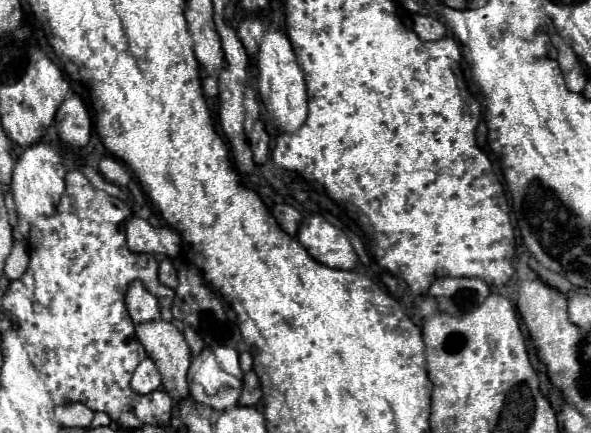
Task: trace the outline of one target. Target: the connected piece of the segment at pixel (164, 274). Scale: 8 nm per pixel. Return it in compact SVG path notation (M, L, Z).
M162 260L160 262L160 270L158 270L158 278L164 286L168 288L176 288L178 286L178 278L176 278L176 270L172 266L170 260Z

